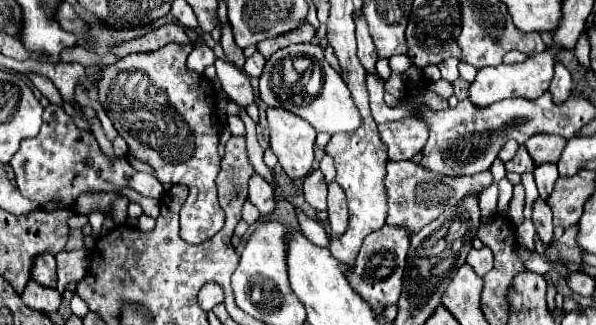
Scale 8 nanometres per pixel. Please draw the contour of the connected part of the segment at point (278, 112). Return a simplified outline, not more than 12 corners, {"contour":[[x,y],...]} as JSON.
{"contour":[[267,109],[269,141],[291,179],[313,163],[317,131],[285,109]]}

